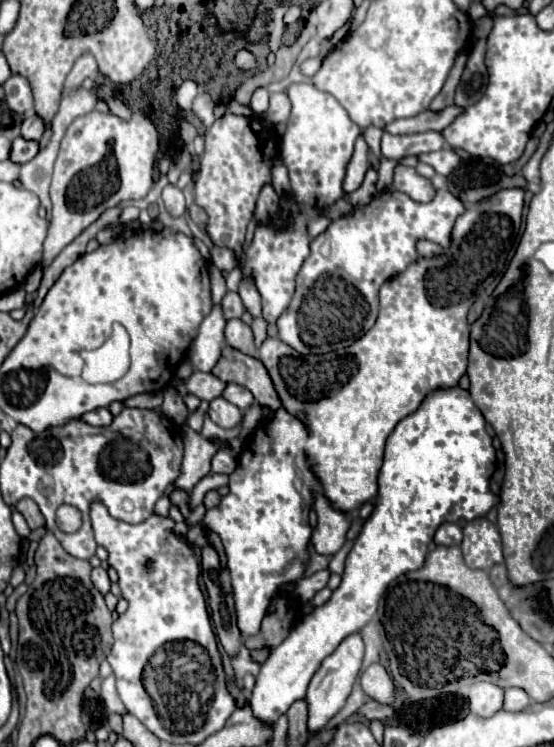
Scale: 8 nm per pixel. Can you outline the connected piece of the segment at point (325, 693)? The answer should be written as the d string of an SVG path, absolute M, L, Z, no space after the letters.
M355 631L351 635L347 635L331 655L327 655L327 659L323 659L321 667L317 669L317 673L313 675L309 689L307 689L307 705L309 705L309 731L319 731L345 703L351 685L361 669L361 659L363 659L363 635L361 631Z

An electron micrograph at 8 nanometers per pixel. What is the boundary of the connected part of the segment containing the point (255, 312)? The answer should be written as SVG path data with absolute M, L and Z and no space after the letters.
M241 279L241 283L239 283L239 295L241 295L241 301L243 301L245 309L247 309L253 317L261 316L261 297L259 293L257 293L253 281Z

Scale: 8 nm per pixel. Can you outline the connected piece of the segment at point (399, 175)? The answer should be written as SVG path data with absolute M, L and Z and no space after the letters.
M399 163L393 173L393 189L409 195L417 203L429 203L435 197L435 189L431 181L415 171L415 167L407 167Z

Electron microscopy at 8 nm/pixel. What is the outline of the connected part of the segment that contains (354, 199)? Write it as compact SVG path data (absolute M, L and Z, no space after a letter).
M369 169L365 173L363 185L353 195L344 194L344 197L353 203L353 207L363 207L363 205L367 205L373 199L373 195L375 195L375 183L377 183L377 171Z

